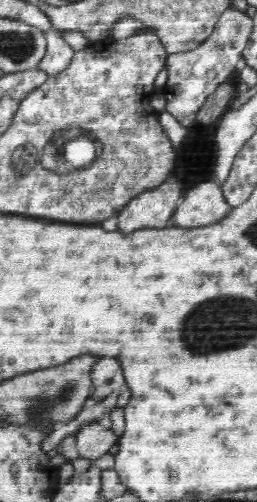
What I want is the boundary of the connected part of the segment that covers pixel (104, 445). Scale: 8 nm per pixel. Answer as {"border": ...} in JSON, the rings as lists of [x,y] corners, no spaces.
{"border":[[[98,422],[87,424],[76,433],[78,456],[95,465],[98,458],[109,453],[110,448],[117,444],[118,439],[119,436],[111,428],[105,429]]]}

